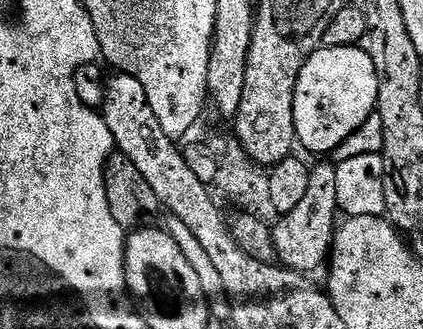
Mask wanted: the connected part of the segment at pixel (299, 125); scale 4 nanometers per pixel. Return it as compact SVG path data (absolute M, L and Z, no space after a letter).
M324 46L315 50L306 60L298 76L294 96L294 128L297 143L305 146L312 154L331 155L348 136L361 128L371 114L377 113L376 93L378 80L375 76L374 60L367 49L360 46Z

